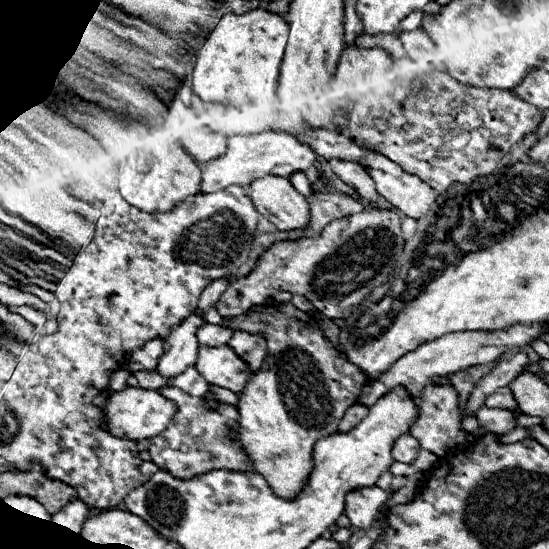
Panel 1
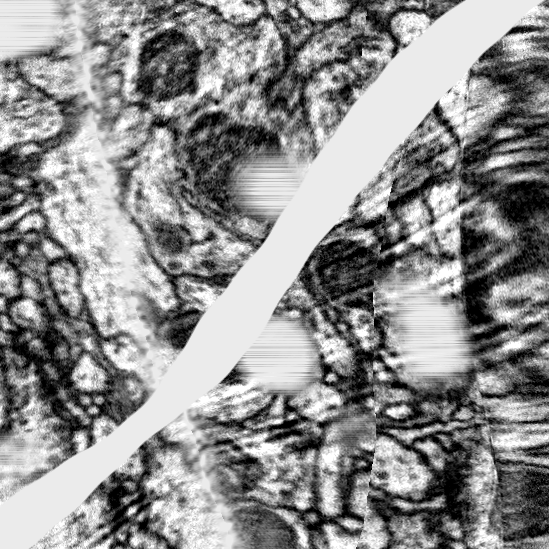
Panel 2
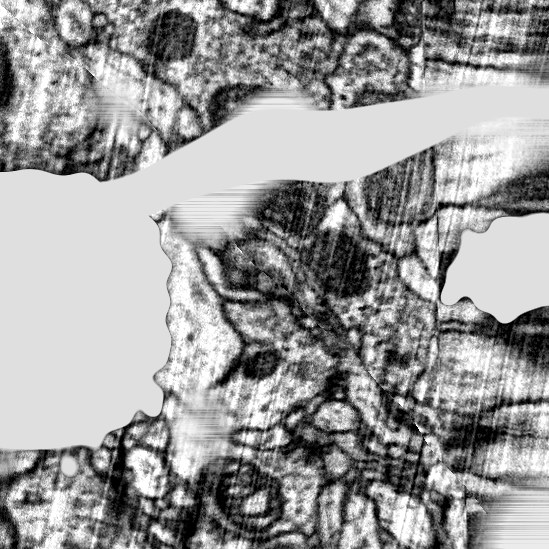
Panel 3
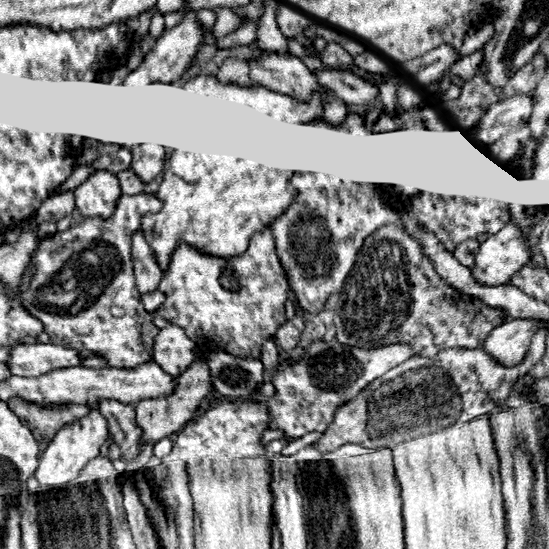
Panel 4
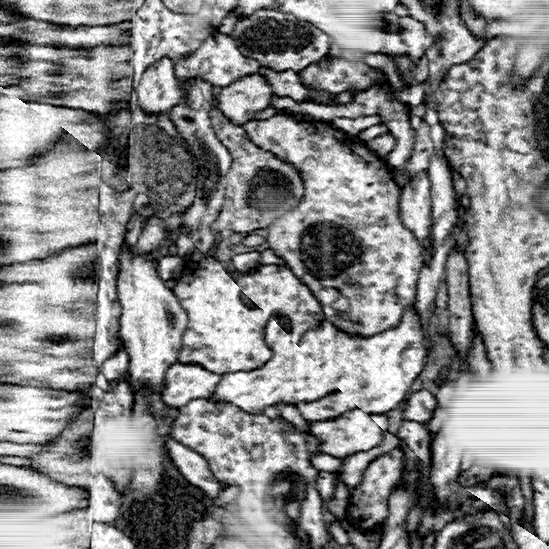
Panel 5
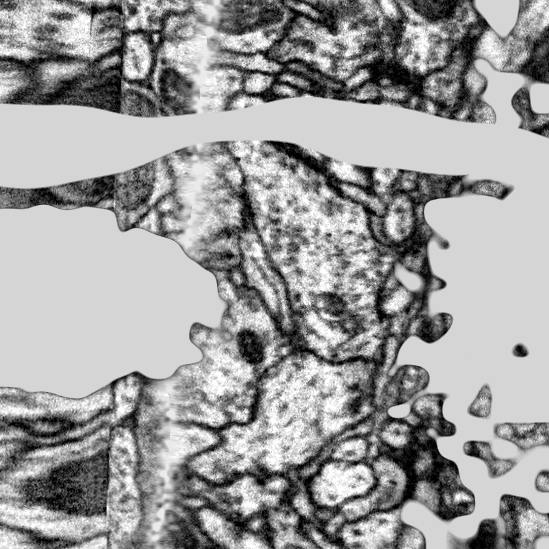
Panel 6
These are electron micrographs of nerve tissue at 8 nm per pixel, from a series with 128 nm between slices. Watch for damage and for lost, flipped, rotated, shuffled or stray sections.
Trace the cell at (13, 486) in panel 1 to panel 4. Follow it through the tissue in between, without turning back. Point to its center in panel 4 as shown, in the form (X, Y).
(44, 422)

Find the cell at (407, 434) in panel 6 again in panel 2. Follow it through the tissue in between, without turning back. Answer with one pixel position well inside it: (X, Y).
(89, 377)

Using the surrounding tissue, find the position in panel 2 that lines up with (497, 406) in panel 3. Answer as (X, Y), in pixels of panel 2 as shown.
(538, 401)

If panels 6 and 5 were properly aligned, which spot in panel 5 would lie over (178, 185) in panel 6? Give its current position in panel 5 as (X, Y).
(190, 189)

